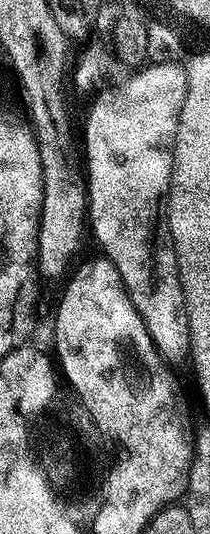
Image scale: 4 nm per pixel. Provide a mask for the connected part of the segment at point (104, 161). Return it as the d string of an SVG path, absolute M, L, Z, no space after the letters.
M176 61L153 62L138 69L118 86L109 86L97 94L85 118L83 166L88 181L88 229L91 238L101 245L100 253L115 264L121 283L129 294L131 304L139 312L147 332L161 353L164 362L178 368L190 361L189 321L183 288L177 271L177 257L169 231L167 199L173 175L173 143L177 141L177 125L187 96L187 72Z

